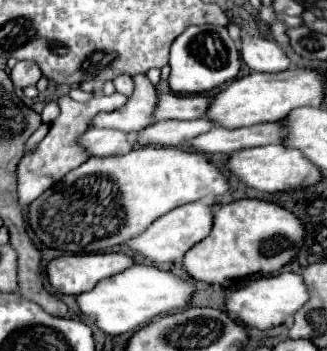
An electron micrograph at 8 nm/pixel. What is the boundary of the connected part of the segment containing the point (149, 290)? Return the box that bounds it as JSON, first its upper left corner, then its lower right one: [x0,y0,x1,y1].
[77,266,195,334]

